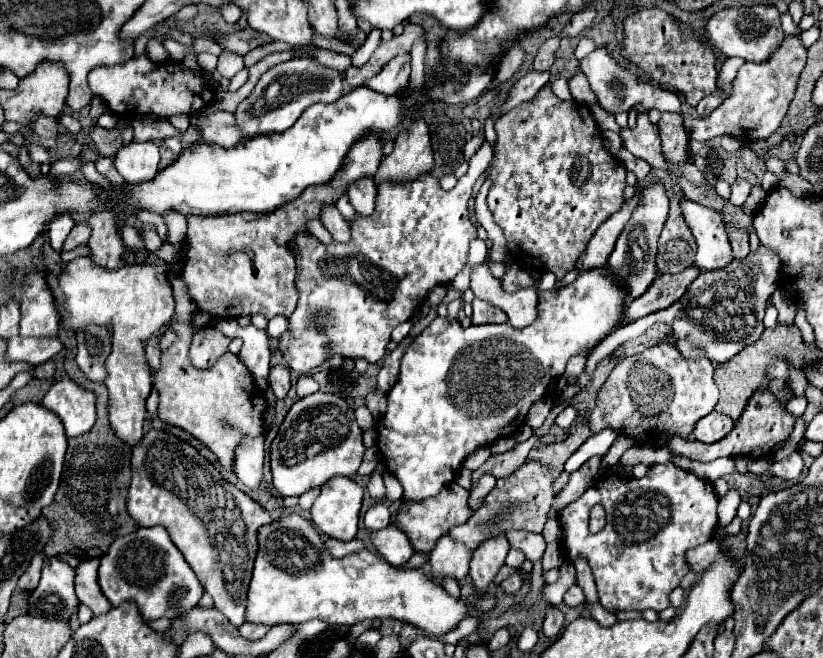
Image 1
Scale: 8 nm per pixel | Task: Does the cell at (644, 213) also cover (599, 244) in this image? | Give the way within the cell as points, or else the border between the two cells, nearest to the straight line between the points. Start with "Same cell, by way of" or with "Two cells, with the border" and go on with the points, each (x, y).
Two cells, with the border (606, 265), (609, 256), (613, 253), (617, 238), (621, 235), (625, 224), (628, 223), (633, 210), (636, 208), (640, 197), (639, 189)

